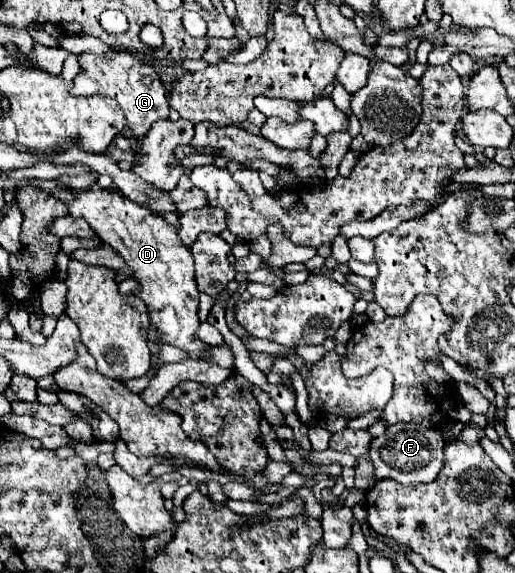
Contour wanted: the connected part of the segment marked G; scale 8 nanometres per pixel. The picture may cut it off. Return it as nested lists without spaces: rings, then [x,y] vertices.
[[[82,53],[80,55],[80,65],[86,69],[82,75],[74,79],[72,93],[90,97],[90,95],[106,95],[118,101],[126,115],[126,127],[132,131],[136,139],[142,139],[146,131],[150,129],[152,123],[158,119],[168,119],[168,99],[166,99],[166,89],[160,81],[160,75],[142,61],[142,57],[132,55],[132,53],[118,53],[112,61],[104,61],[102,57]]]

